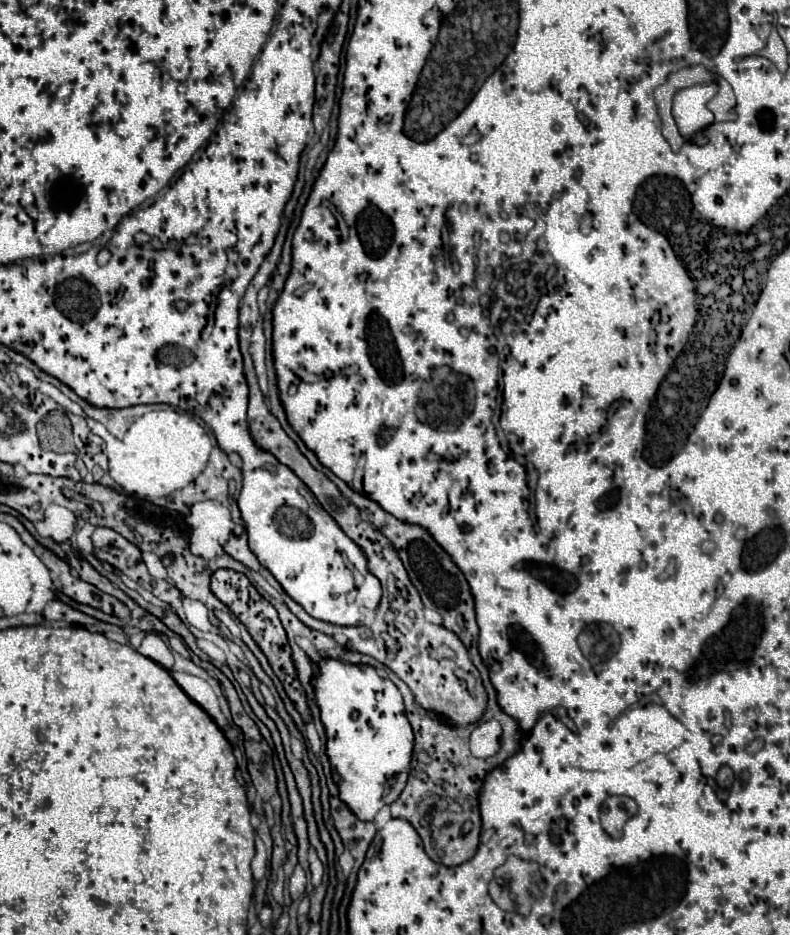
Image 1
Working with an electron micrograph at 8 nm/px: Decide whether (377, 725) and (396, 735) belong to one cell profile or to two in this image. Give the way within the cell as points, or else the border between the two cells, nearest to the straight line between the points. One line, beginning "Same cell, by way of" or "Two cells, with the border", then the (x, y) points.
Same cell, by way of (387, 726)

